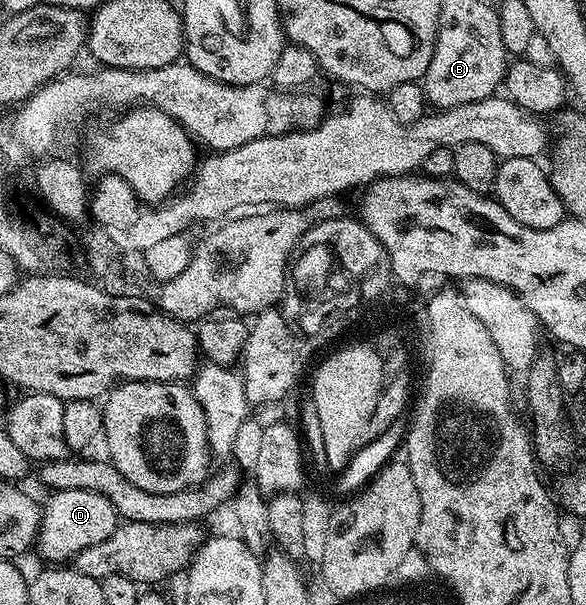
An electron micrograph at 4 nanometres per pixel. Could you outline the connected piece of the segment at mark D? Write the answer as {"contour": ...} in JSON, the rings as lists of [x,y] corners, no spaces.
{"contour":[[[68,489],[67,491],[55,491],[49,497],[51,499],[42,507],[42,524],[38,530],[36,551],[39,551],[44,558],[51,559],[51,564],[62,565],[73,560],[75,555],[88,549],[88,545],[100,545],[104,537],[112,537],[112,533],[120,526],[120,520],[112,501],[100,493],[94,493],[88,489]]]}

